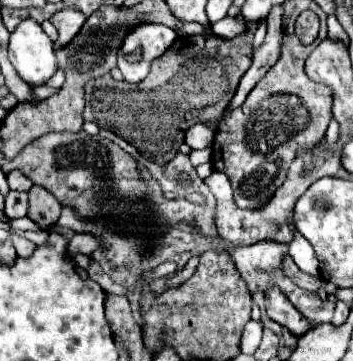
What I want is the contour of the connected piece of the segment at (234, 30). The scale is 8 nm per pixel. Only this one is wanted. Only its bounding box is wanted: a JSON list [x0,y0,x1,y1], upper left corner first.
[211,16,247,38]

